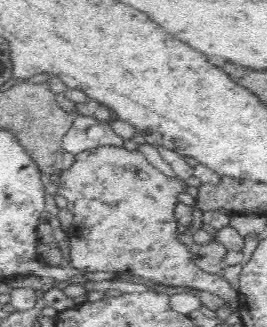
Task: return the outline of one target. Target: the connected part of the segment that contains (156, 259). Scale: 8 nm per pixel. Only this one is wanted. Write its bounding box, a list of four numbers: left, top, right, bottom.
[57,146,237,310]

